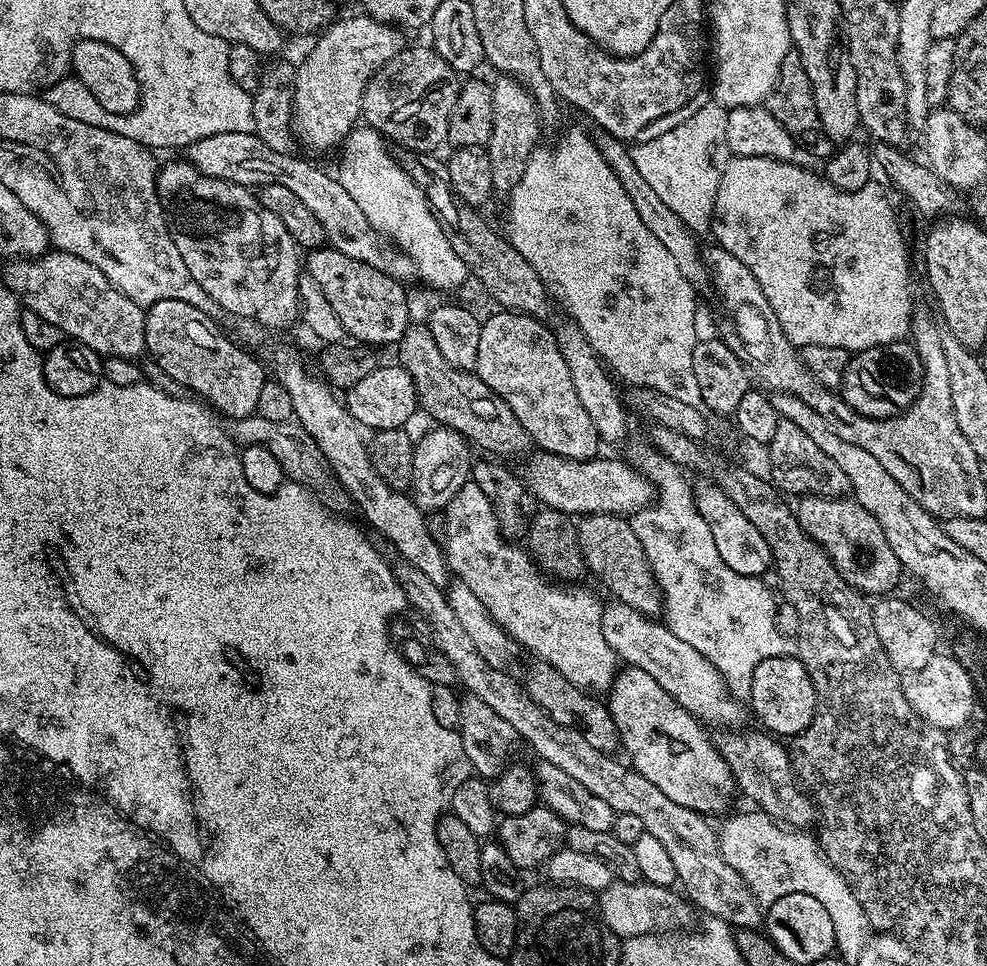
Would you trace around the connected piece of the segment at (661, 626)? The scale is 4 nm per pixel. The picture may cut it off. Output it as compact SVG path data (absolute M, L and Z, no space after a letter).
M619 602L609 603L604 610L604 633L606 642L625 665L646 670L666 694L674 698L691 716L705 725L720 725L726 730L736 730L741 727L746 716L746 708L741 701L729 692L726 682L718 670L694 646L682 642L678 634L668 629L667 624L659 619L643 616L638 610Z

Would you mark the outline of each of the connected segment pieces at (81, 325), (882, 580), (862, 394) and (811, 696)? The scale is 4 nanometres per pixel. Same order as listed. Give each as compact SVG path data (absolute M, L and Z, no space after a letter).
M49 250L43 256L35 258L12 258L5 264L8 265L4 268L3 284L16 295L27 311L39 314L40 317L46 318L46 322L58 326L58 330L62 330L65 337L90 346L90 350L94 350L101 358L117 356L130 360L145 355L145 309L120 293L98 266L91 265L74 254L55 250Z
M804 494L799 500L800 505L797 503L794 511L802 530L826 550L838 574L842 574L850 586L868 598L880 598L895 589L892 587L902 577L898 554L890 550L890 542L886 542L886 534L882 534L882 526L878 526L878 518L874 518L870 510L863 508L854 498L844 496Z
M903 339L855 353L849 359L838 391L858 414L868 416L871 420L886 420L889 416L899 416L915 404L923 384L922 358L918 358L915 344Z
M795 655L766 658L766 662L758 662L754 678L750 682L747 703L750 705L751 715L753 712L760 719L761 729L777 738L797 736L802 730L806 730L806 726L810 726L816 705L814 686L810 682L810 674L806 674L806 666L802 666Z

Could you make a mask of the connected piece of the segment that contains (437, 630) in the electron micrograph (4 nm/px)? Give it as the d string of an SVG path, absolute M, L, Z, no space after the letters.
M403 562L397 563L394 571L411 611L430 625L435 647L439 648L442 654L446 654L446 658L450 658L450 663L456 671L459 687L461 689L464 687L463 691L467 695L482 698L482 702L486 702L486 706L491 706L500 717L506 718L506 722L510 722L510 726L514 726L517 737L523 743L525 740L540 755L539 759L543 763L558 766L558 770L570 774L570 778L574 782L582 782L582 786L586 786L586 790L590 790L590 794L598 794L598 798L602 798L602 802L606 802L606 806L610 806L616 813L636 815L644 823L645 832L654 834L654 838L658 838L658 842L662 842L662 847L670 854L670 858L674 862L679 887L683 889L687 899L699 911L701 908L701 913L725 920L736 930L759 929L761 927L761 901L757 900L753 892L748 889L746 882L738 874L738 870L734 870L734 866L730 866L730 862L726 862L724 852L720 848L717 829L711 828L704 821L707 819L701 813L690 810L686 806L678 806L678 802L666 798L666 794L662 794L662 790L658 790L658 786L654 786L654 782L650 782L650 778L642 778L642 774L638 774L636 769L627 763L619 764L615 760L617 758L615 755L602 750L594 750L594 746L590 746L590 742L586 742L586 738L582 738L582 734L578 734L578 730L558 726L558 722L554 722L554 718L550 718L550 714L546 714L546 710L542 710L542 706L538 706L538 702L534 702L534 698L525 694L523 687L513 677L506 675L502 670L494 670L494 666L490 666L490 662L486 662L486 658L482 658L482 654L478 654L478 649L474 646L474 638L470 638L470 634L466 634L462 621L454 614L441 585L430 582L430 578L426 578L426 574L422 574L422 570Z

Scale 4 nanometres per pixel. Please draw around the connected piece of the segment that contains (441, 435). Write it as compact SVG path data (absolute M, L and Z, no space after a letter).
M432 426L421 440L419 437L415 441L415 445L411 498L426 514L441 511L450 502L450 498L454 498L454 494L458 494L458 490L469 483L474 463L473 449L461 432L443 426Z

